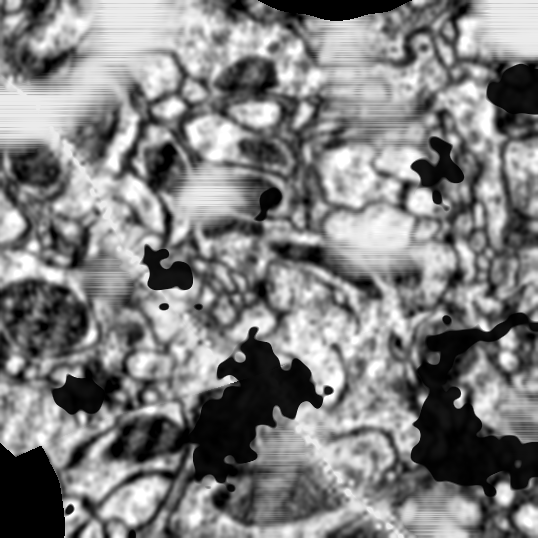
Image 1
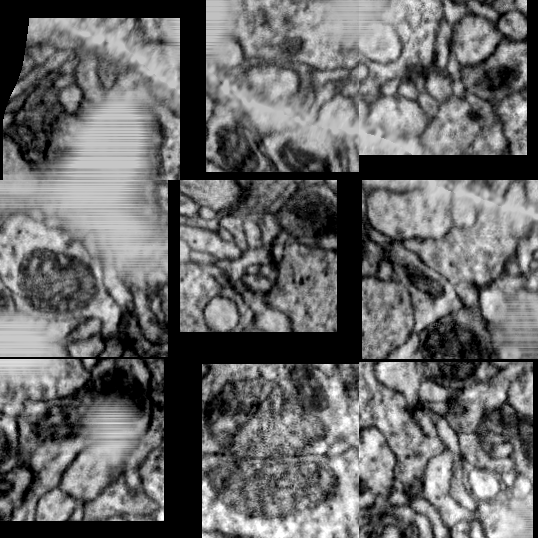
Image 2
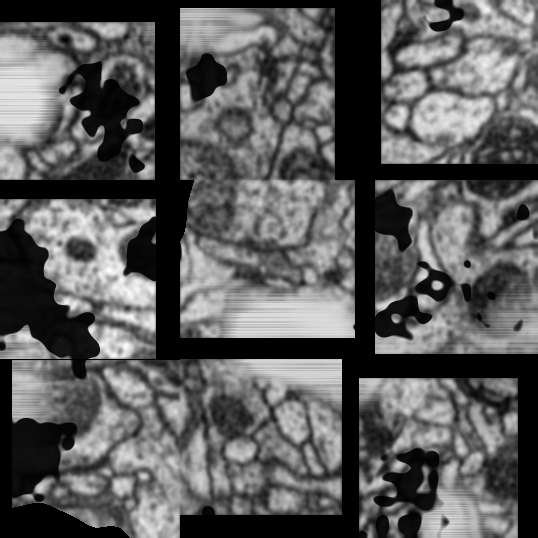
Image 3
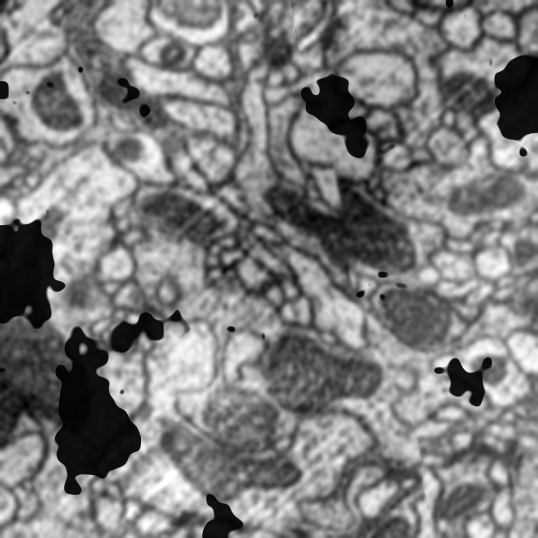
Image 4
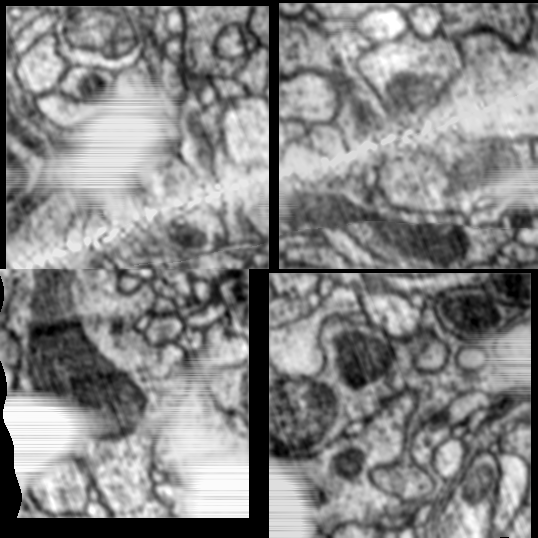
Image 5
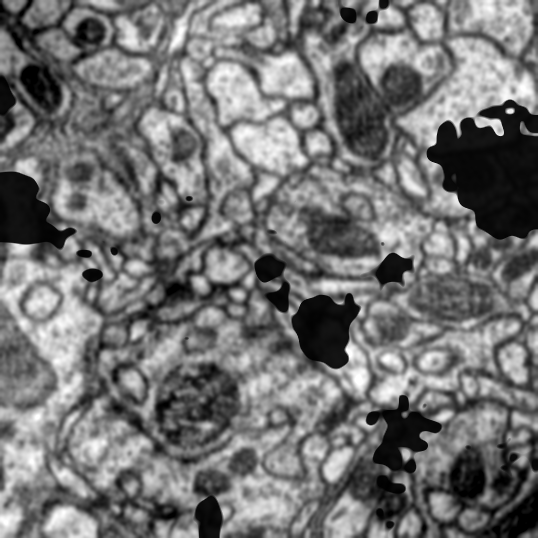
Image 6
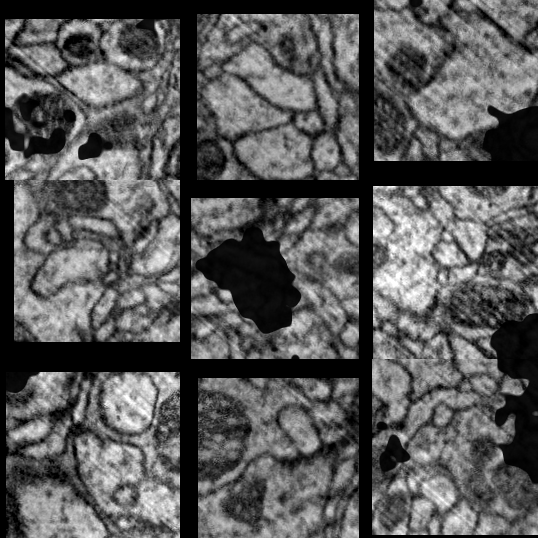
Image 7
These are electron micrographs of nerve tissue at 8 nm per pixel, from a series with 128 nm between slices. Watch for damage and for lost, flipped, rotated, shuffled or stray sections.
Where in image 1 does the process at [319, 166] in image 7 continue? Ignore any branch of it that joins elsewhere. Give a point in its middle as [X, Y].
[427, 229]

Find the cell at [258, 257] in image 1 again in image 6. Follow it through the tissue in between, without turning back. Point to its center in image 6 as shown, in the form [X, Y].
[442, 267]

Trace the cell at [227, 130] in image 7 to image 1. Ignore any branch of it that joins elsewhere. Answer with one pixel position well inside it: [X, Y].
[345, 173]

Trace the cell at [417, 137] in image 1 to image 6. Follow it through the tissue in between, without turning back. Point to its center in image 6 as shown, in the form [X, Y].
[410, 176]

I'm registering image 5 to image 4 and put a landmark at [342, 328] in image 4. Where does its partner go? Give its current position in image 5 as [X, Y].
[381, 300]

